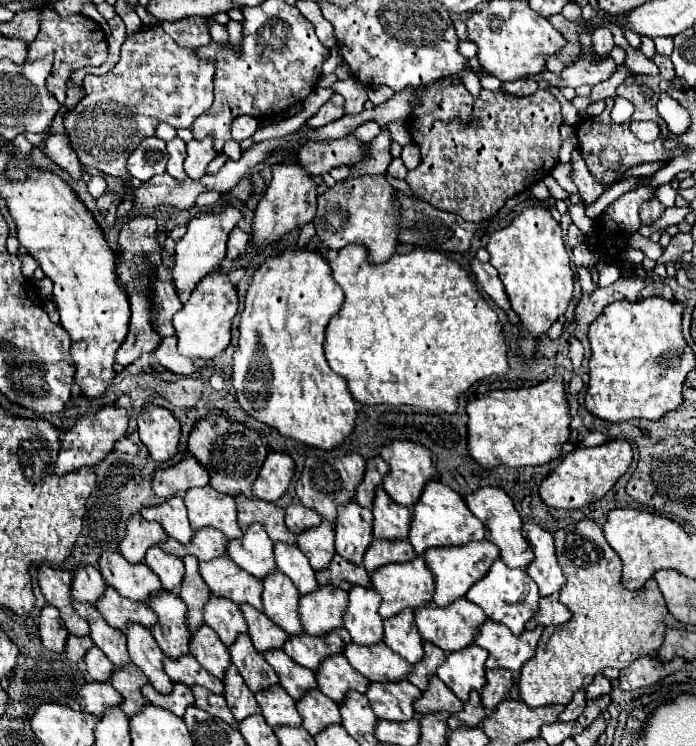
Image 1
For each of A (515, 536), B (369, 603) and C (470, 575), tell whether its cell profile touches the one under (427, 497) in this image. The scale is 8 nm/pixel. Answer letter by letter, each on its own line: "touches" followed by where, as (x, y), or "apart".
A: touches (475, 516)
B: apart
C: touches (454, 545)

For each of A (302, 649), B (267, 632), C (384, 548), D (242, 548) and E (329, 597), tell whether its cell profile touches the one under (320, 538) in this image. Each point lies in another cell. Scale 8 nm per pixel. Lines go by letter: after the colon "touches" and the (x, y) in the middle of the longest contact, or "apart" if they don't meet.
A: apart
B: apart
C: apart
D: apart
E: apart

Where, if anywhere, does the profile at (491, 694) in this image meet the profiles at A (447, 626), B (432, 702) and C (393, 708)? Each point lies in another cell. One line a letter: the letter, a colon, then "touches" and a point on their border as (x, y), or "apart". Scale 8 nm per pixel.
A: apart
B: apart
C: apart

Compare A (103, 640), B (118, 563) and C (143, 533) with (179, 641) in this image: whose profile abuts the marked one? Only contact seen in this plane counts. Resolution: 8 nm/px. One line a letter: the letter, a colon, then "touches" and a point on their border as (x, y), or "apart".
A: apart
B: touches (154, 596)
C: apart

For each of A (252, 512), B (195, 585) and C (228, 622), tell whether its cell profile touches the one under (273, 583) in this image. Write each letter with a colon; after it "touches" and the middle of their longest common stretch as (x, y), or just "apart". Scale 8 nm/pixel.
A: apart
B: apart
C: apart

